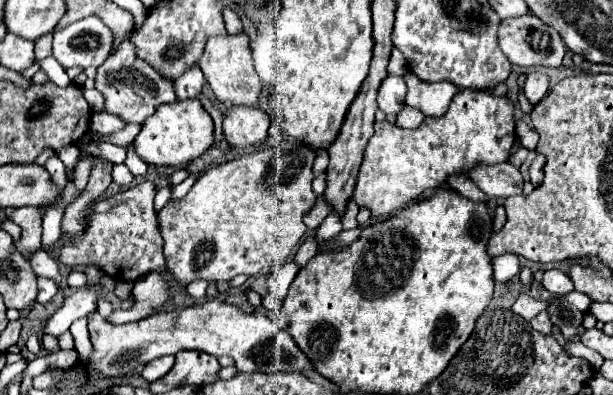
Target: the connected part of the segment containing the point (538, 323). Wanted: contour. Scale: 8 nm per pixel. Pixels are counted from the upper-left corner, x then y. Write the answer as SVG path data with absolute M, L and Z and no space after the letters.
M546 312L538 314L536 318L532 318L530 324L532 324L532 328L538 330L540 334L544 334L544 336L552 336L552 322L550 322L550 318L548 318Z

